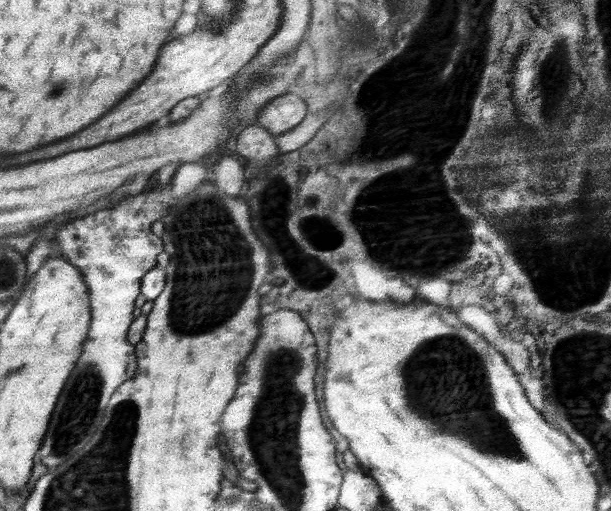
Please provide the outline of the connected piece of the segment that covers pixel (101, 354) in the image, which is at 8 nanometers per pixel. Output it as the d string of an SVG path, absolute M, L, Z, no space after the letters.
M176 166L158 170L156 179L149 186L152 191L126 196L111 208L95 209L94 214L83 214L81 218L62 226L56 232L60 248L58 255L84 276L89 293L90 329L84 341L84 350L74 370L68 376L66 386L58 396L58 404L50 415L48 430L42 446L35 454L34 463L58 466L74 456L92 438L96 426L104 416L104 408L124 380L134 377L137 368L135 347L126 339L128 328L138 313L136 298L140 296L141 278L157 267L157 256L163 252L163 242L152 232L152 224L166 214L172 200L170 182Z

